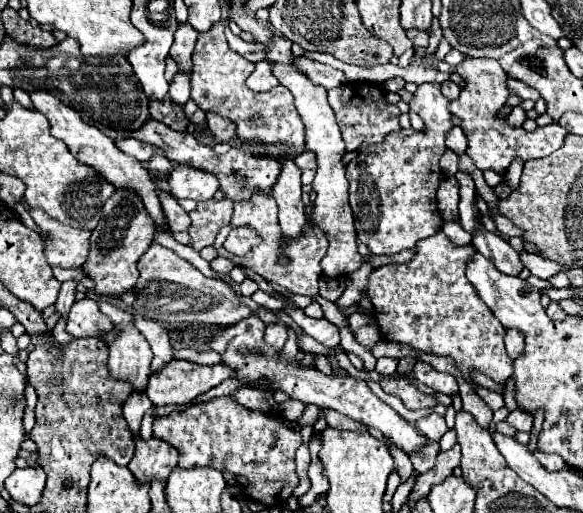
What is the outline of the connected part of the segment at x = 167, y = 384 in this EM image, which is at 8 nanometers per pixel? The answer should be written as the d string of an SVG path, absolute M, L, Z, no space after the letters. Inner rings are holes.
M173 359L149 377L145 393L153 405L183 405L193 401L197 395L207 393L211 387L217 387L231 375L233 371L225 365L205 367Z

